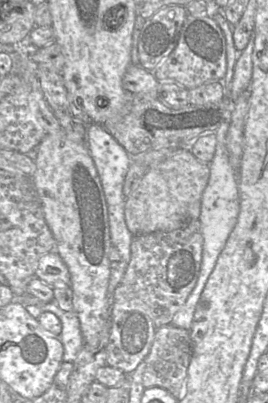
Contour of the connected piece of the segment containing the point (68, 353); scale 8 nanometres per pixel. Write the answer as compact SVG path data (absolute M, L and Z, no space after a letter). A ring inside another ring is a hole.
M27 293L16 296L16 301L23 305L35 305L41 308L41 311L50 311L55 314L61 322L61 333L58 336L63 344L63 361L73 362L78 352L83 347L83 336L80 328L80 322L74 311L64 311L52 300L43 303L34 296Z

